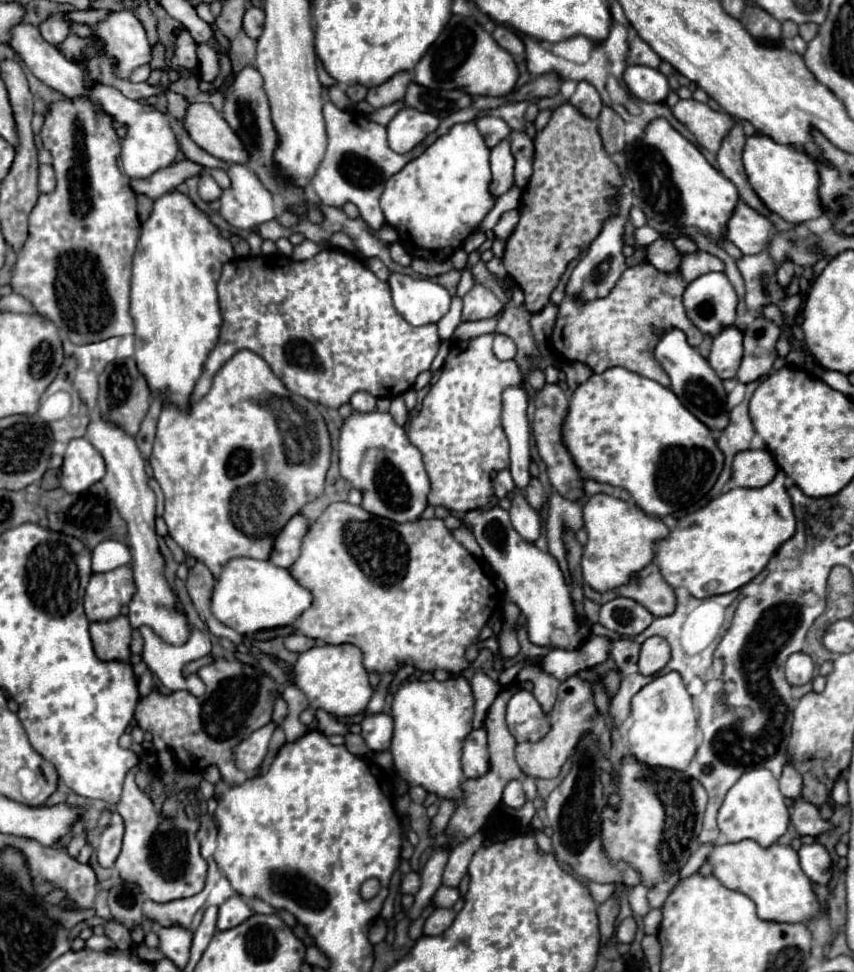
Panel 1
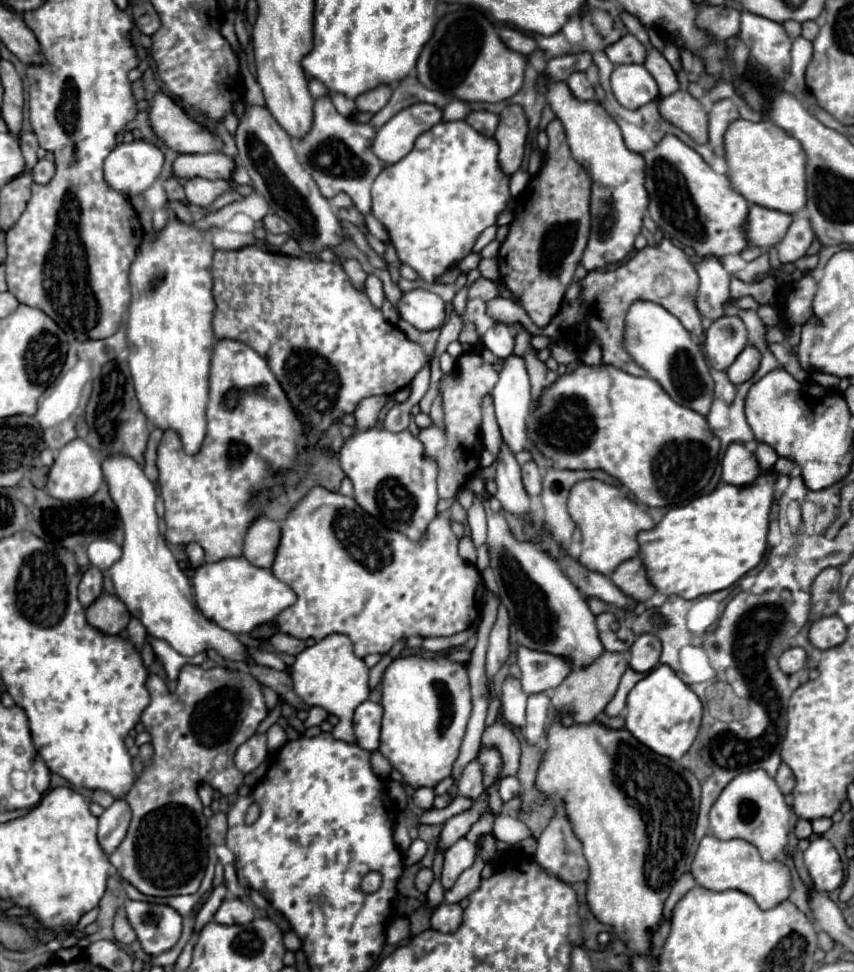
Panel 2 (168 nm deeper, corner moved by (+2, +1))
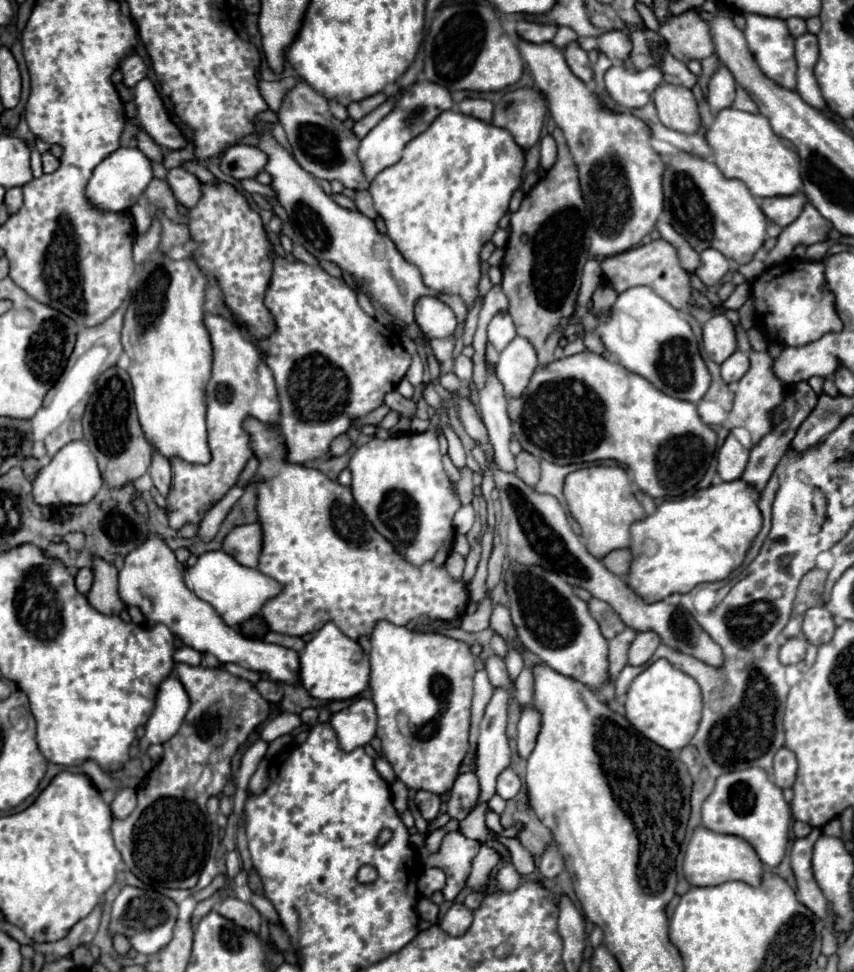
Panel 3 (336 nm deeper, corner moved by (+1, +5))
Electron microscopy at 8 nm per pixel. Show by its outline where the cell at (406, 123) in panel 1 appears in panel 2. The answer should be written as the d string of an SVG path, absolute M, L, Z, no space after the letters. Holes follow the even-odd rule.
M413 104L397 112L383 128L377 130L373 152L385 162L395 164L413 150L415 140L441 122L441 110L433 104Z

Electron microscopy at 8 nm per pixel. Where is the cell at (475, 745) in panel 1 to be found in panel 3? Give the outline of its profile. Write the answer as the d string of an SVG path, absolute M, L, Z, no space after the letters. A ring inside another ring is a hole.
M474 772L460 774L450 792L450 800L446 802L448 816L456 820L464 820L476 808L478 796L480 796L480 784L476 774Z

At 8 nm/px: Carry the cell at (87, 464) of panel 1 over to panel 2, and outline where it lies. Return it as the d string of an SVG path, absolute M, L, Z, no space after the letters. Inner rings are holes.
M75 438L59 450L45 490L57 500L83 500L93 496L101 484L99 454L83 438Z

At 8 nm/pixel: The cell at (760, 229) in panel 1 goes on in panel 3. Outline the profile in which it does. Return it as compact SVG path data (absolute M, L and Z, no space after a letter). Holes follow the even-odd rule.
M798 192L796 196L774 196L768 200L762 200L762 212L772 222L776 222L784 228L800 216L804 204L806 204L806 196L802 192Z

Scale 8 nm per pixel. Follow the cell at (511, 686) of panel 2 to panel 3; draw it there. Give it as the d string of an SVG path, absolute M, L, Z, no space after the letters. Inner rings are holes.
M488 656L484 660L484 670L492 682L492 686L502 686L502 688L510 688L510 678L508 672L504 668L504 660L500 656Z

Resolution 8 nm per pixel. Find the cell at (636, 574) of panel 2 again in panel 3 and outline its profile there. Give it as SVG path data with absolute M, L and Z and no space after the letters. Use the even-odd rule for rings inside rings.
M620 548L620 550L612 550L610 554L606 554L606 556L602 558L602 564L604 564L610 572L614 572L614 574L618 574L618 576L626 576L626 574L628 574L630 560L632 560L630 550L628 550L628 548Z

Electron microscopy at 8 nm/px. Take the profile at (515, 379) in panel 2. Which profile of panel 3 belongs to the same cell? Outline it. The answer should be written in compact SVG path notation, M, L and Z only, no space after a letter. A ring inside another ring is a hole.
M516 336L500 354L496 364L496 374L504 384L508 398L518 398L524 388L528 386L534 370L538 366L536 350L532 348L530 340Z

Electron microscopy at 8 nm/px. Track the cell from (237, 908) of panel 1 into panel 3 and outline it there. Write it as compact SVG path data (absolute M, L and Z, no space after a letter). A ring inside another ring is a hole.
M224 898L220 904L218 904L218 912L232 920L234 924L250 930L250 932L256 932L260 930L260 922L262 922L262 916L260 912L256 914L256 908L248 902L242 902L238 898Z

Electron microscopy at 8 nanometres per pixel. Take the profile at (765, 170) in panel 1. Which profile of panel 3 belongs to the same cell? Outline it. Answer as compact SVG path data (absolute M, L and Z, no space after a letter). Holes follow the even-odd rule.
M724 108L714 116L712 126L706 130L706 142L714 152L714 162L726 178L742 180L750 194L756 198L792 196L802 190L800 158L790 140L776 136L766 116Z

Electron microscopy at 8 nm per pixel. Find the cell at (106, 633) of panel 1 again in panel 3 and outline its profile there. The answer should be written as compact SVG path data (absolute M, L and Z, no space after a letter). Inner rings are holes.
M94 558L92 560L94 584L88 592L88 602L102 614L120 614L124 602L118 596L118 570L114 564Z

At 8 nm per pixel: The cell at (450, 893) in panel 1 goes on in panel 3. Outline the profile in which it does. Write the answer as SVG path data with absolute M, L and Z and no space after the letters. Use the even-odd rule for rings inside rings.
M482 846L480 852L476 854L474 862L472 862L472 874L470 874L470 878L468 878L468 886L472 886L472 888L476 888L476 890L482 892L490 870L492 870L500 860L502 860L502 856L500 856L496 850L492 850L492 848L488 848L488 846Z

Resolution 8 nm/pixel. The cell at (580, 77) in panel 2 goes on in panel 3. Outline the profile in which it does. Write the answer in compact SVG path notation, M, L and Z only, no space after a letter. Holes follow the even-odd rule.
M570 42L564 48L564 56L566 62L570 66L570 70L582 80L582 82L590 82L592 80L592 64L588 60L588 52L582 50L582 46L578 42Z

